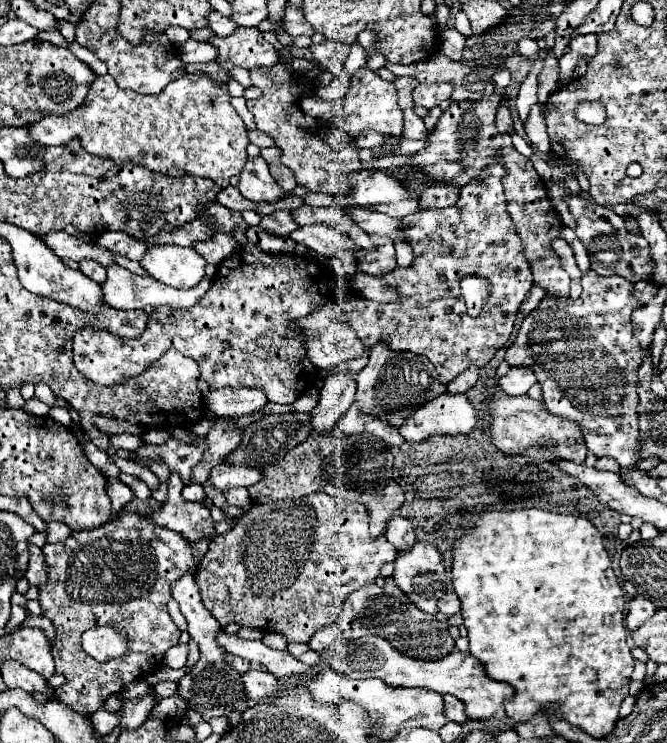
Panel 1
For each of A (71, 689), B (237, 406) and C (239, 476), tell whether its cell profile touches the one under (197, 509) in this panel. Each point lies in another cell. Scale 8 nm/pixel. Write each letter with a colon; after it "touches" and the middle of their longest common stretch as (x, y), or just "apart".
A: touches (171, 529)
B: apart
C: apart

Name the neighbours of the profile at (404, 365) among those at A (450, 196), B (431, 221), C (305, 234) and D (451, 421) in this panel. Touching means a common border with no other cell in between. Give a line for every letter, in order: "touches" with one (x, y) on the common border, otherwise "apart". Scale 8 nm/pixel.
A: apart
B: touches (413, 353)
C: apart
D: touches (419, 408)

